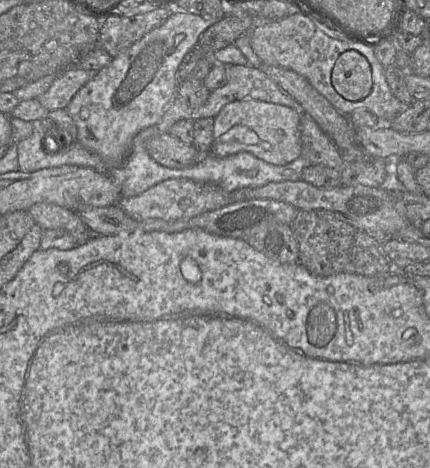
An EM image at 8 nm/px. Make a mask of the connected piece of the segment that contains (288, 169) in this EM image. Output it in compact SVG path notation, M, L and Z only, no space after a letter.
M238 152L223 158L206 155L202 161L178 171L183 171L183 178L214 183L227 192L235 192L243 188L263 186L270 182L298 181L301 179L303 169L309 166L311 163L303 156L286 165L274 165L249 152Z

